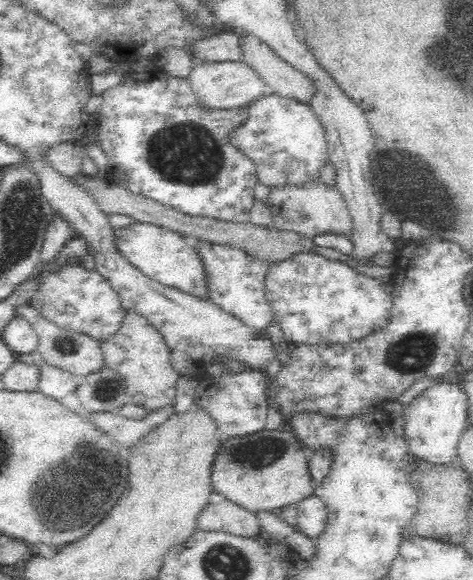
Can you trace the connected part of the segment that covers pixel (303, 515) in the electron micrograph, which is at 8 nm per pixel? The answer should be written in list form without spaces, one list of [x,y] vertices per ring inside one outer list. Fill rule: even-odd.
[[[312,494],[310,497],[304,497],[295,507],[297,509],[296,528],[309,538],[316,537],[326,523],[326,504],[317,495]]]

